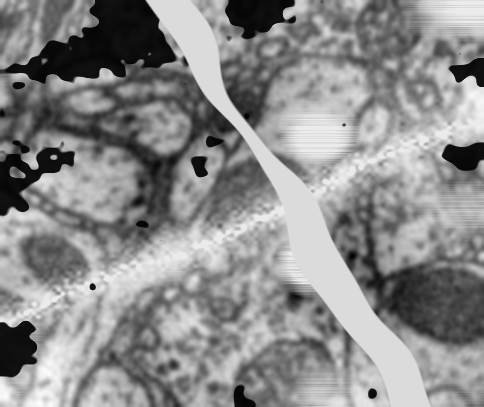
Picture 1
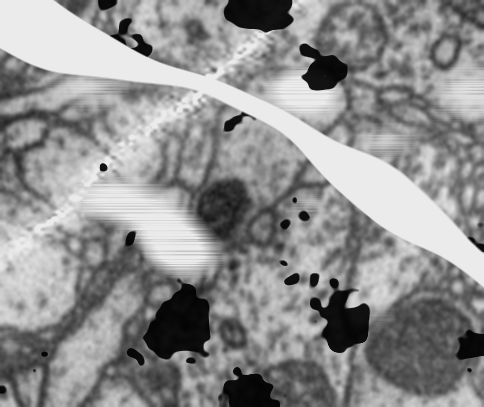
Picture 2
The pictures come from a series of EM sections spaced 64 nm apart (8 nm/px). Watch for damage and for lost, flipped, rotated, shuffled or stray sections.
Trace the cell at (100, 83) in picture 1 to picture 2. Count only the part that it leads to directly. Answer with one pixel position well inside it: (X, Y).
(51, 100)

